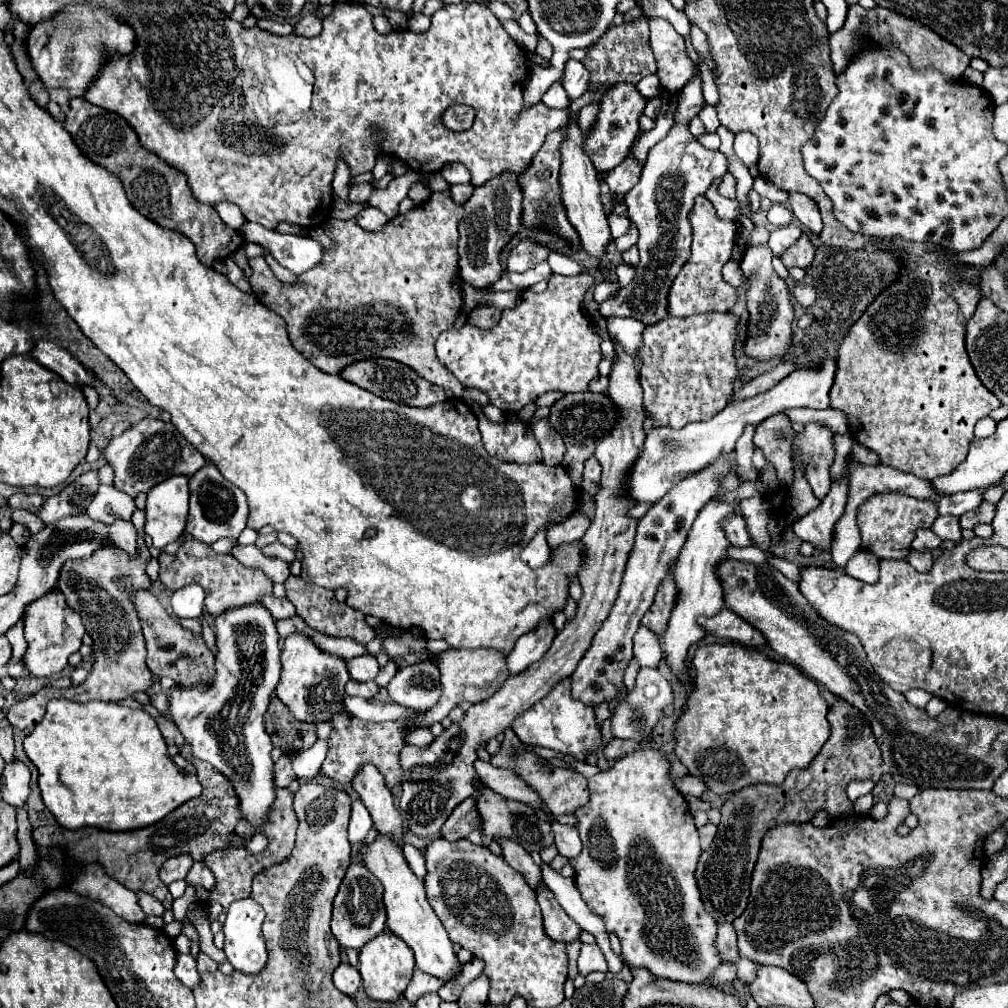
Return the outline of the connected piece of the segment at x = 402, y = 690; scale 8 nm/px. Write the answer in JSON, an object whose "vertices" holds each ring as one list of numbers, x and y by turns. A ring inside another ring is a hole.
{"vertices":[[434,661,400,667,386,689,394,703,414,711,428,711,440,699,440,669]]}

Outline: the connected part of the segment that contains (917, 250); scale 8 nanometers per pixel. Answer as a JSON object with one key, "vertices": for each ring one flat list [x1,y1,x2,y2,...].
{"vertices":[[898,239,892,241,898,249,906,251,906,255,898,255,904,261,904,271,898,279,898,283,890,289,886,289,868,309,866,315,862,315,862,319,858,319,858,323,852,325,850,333,846,335,840,351,838,351,838,375,834,377,834,385,830,389,830,407,840,409,846,419,848,419,848,427,850,427,850,435,854,437,854,441,858,441,860,445,864,445,868,451,876,453,880,463,890,465,894,469,912,473,920,479,936,479,938,475,948,475,950,471,954,471,954,467,958,467,958,463,962,463,962,459,966,459,966,451,970,441,974,439,974,425,982,419,988,417,990,411,994,411,996,407,1000,407,1000,401,994,397,994,393,990,393,982,381,978,379,968,353,964,349,964,333,966,333,966,321,970,319,970,315,974,313,974,307,978,305,978,297,980,291,972,285,964,285,958,283,952,275,954,267,964,267,952,259,946,257,946,253,954,253,950,249,942,249,942,247,926,247,922,243,898,243]]}

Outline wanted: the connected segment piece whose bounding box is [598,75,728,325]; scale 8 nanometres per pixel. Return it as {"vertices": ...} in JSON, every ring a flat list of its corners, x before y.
{"vertices":[[696,75,682,89,682,95,678,95,672,129,648,151,640,183,624,199,628,219,638,227,636,247,640,253,640,265,636,267,632,283,620,289,618,297,608,299,598,307,602,317,634,317,644,325,666,317,666,291,670,291,670,283,690,257,692,225,688,221,688,213,694,207,694,197,704,195,712,179,722,177,728,165,728,159,722,153,702,147,688,129,690,119,696,117,704,105,702,77]]}

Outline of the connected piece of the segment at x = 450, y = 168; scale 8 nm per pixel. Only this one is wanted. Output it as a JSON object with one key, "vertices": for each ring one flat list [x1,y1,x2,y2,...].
{"vertices":[[448,163,440,173,442,173,442,177,444,177,450,185,468,183,468,181,470,181,470,173,466,171,466,167,462,167,462,165,458,165,458,163]]}

